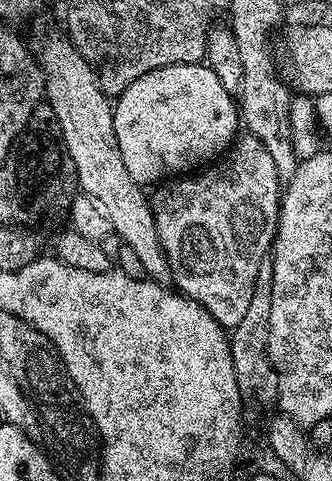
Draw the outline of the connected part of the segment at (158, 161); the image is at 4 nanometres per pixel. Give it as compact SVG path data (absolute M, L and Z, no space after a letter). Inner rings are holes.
M176 64L148 72L117 95L113 108L114 135L116 144L120 144L120 156L124 156L124 168L128 168L132 180L146 188L165 183L175 176L189 175L213 163L235 141L238 128L240 130L235 97L220 84L220 76L205 64Z

